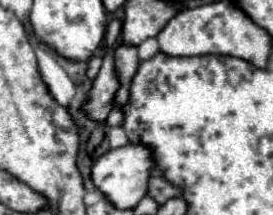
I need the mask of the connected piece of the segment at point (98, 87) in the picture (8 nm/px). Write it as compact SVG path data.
M108 51L104 55L102 69L90 89L88 103L84 105L84 111L88 113L88 117L94 121L104 121L114 109L114 95L118 89L120 89L120 79L114 67L114 55Z

